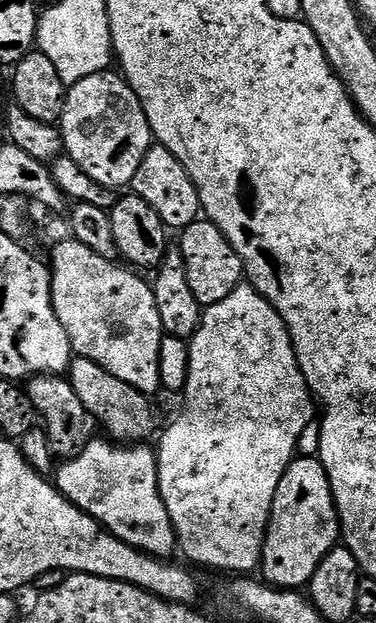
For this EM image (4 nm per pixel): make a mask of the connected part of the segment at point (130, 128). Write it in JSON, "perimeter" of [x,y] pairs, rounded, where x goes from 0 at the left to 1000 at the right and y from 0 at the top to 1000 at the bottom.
{"perimeter":[[[298,114],[239,120],[178,144],[170,183],[157,191],[154,205],[168,244],[197,255],[197,262],[207,262],[207,268],[218,268],[218,274],[229,274],[239,287],[250,287],[250,294],[279,297],[301,307],[319,307],[327,297],[330,302],[348,299],[356,279],[367,276],[367,262],[378,262],[388,242],[410,231],[404,205],[394,186],[383,183],[378,165],[327,122],[309,119],[306,124]]]}

